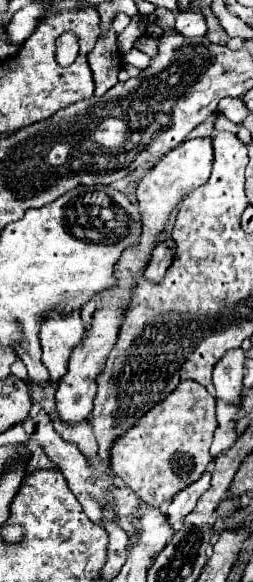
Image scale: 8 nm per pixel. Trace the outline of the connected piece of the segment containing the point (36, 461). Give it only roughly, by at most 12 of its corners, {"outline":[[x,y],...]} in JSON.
{"outline":[[42,448],[34,450],[26,472],[38,468],[54,468],[50,458],[44,456]]}

